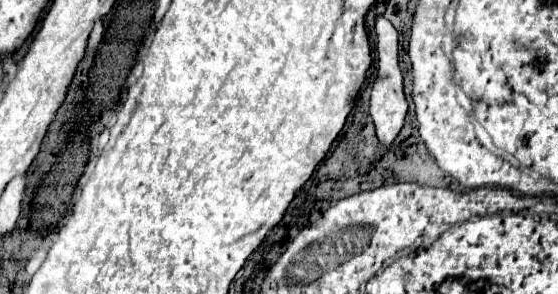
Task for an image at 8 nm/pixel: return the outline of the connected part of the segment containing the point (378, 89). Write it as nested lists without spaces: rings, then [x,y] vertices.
[[[377,17],[375,23],[375,31],[377,31],[377,55],[379,55],[379,73],[375,79],[375,85],[371,89],[371,119],[375,123],[377,129],[377,137],[381,143],[389,145],[397,133],[403,127],[405,115],[407,115],[407,99],[403,95],[403,77],[399,71],[399,63],[397,63],[397,29],[393,27],[391,21],[387,21],[385,17]]]

